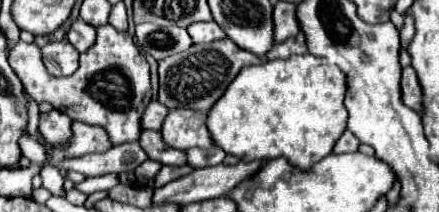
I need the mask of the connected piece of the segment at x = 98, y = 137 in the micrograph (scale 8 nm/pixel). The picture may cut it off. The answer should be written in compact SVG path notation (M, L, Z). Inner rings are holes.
M73 122L71 124L71 140L67 140L67 144L61 144L59 148L59 154L63 158L79 158L79 156L85 156L85 154L95 154L95 152L107 152L111 148L109 144L109 138L107 138L107 132L99 126L89 126L89 124L83 124L83 122Z

